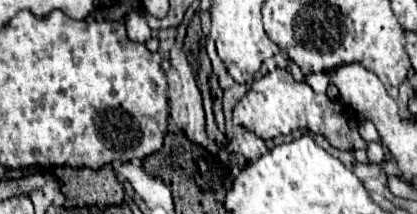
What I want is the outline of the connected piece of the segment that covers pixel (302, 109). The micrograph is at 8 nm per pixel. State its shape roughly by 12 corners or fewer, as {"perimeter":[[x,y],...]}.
{"perimeter":[[288,70],[256,80],[234,124],[262,140],[294,130],[354,150],[340,102]]}

